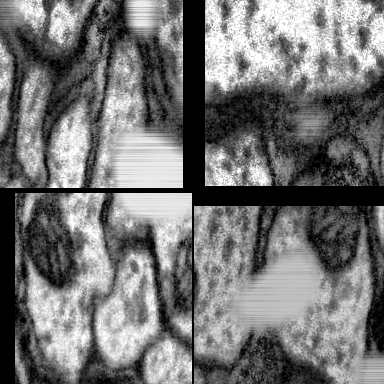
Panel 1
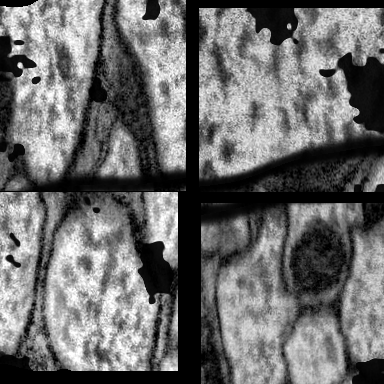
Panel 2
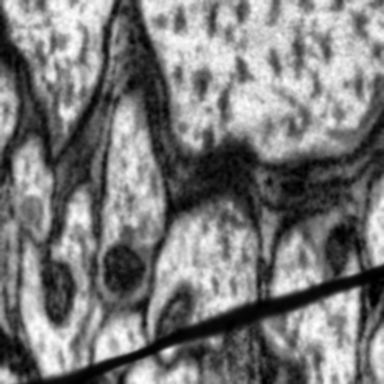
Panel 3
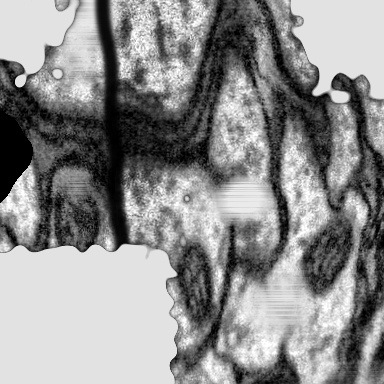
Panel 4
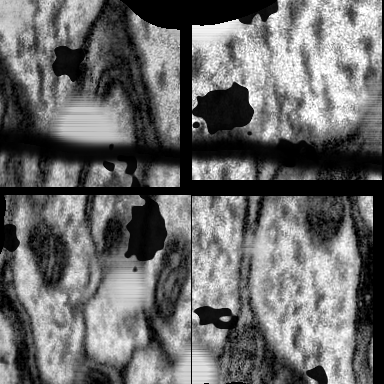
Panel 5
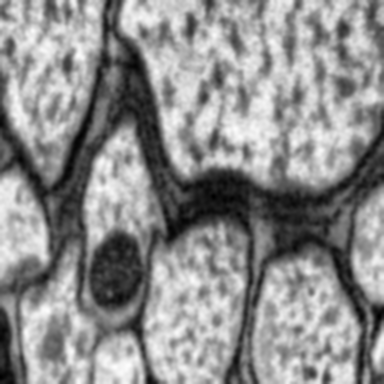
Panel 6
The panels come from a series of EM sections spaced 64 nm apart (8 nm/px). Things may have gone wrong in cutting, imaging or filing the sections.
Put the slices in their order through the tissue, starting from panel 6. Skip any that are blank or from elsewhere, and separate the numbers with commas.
6, 2, 3, 5, 4, 1

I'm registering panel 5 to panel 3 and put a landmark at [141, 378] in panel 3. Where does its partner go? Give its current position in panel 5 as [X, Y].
[144, 379]

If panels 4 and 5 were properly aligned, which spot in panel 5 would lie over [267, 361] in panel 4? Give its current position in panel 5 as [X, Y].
[96, 347]

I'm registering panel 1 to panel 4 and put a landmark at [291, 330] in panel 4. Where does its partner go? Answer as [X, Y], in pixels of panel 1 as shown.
[88, 330]

